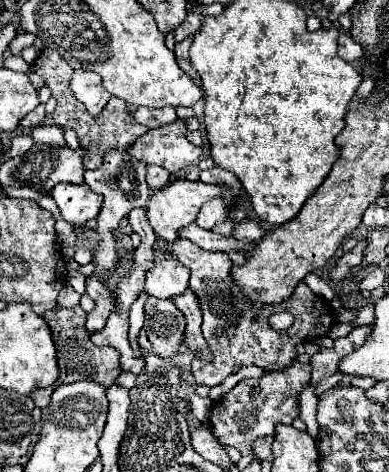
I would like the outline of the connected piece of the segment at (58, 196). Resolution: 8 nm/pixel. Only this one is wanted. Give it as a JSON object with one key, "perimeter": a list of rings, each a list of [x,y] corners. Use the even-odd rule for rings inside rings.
{"perimeter":[[[58,184],[50,196],[58,204],[62,218],[72,226],[84,226],[88,220],[96,218],[102,206],[102,198],[86,184]]]}

